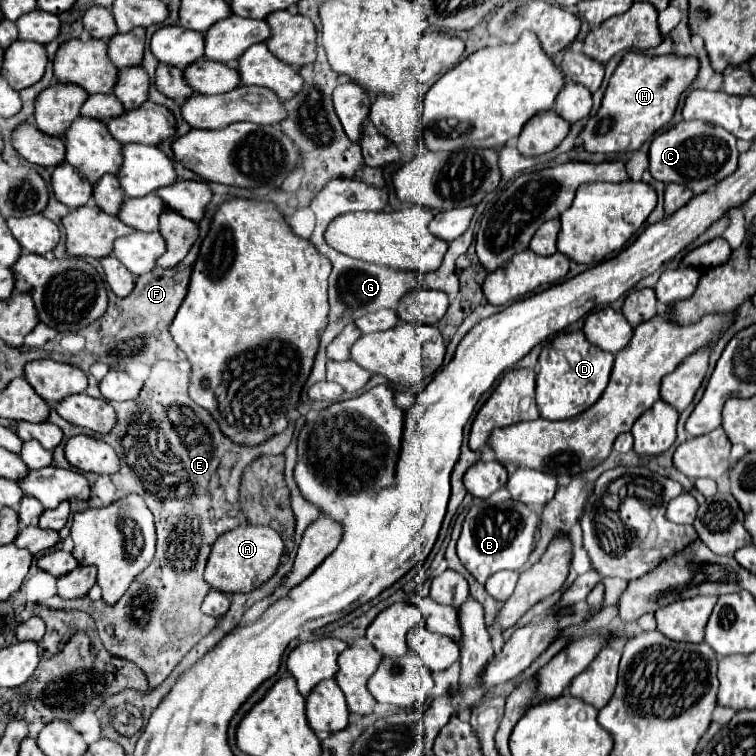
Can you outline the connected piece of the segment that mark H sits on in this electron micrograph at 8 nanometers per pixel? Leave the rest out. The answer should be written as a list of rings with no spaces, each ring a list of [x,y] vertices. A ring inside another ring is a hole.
[[[628,52],[614,70],[598,112],[588,118],[580,132],[582,148],[586,152],[622,154],[638,150],[648,138],[662,130],[674,116],[680,94],[692,84],[698,74],[696,58],[646,56],[640,52]]]

